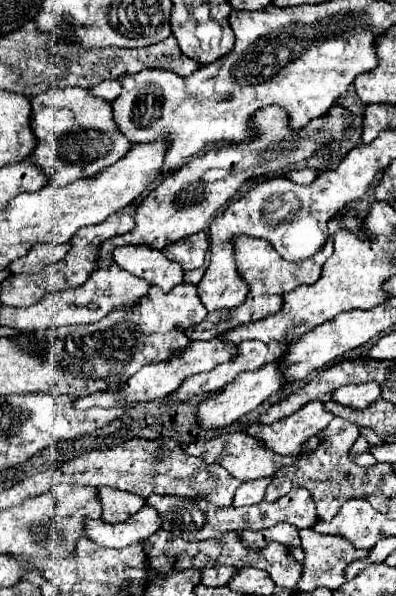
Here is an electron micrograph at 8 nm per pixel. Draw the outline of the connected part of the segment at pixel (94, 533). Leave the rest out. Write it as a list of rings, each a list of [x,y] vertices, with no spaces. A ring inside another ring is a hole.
[[[144,504],[136,514],[132,514],[126,522],[108,524],[102,520],[86,522],[86,536],[98,546],[106,548],[126,548],[130,544],[146,540],[162,526],[158,510]]]

